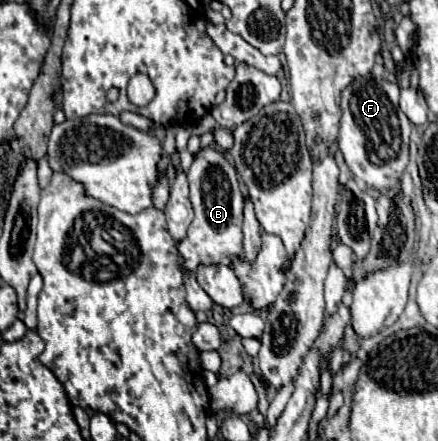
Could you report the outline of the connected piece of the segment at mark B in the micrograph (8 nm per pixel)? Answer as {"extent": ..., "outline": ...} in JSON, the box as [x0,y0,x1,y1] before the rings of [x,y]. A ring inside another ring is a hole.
{"extent":[177,149,245,311],"outline":[[[201,149],[195,155],[195,161],[187,173],[191,187],[191,203],[195,211],[195,219],[187,229],[183,241],[177,243],[177,251],[183,257],[185,269],[185,289],[187,303],[193,311],[209,311],[213,307],[211,297],[197,283],[197,267],[199,265],[229,265],[233,267],[235,259],[245,257],[243,253],[243,195],[239,187],[239,177],[235,167],[217,151],[217,149]]]}

